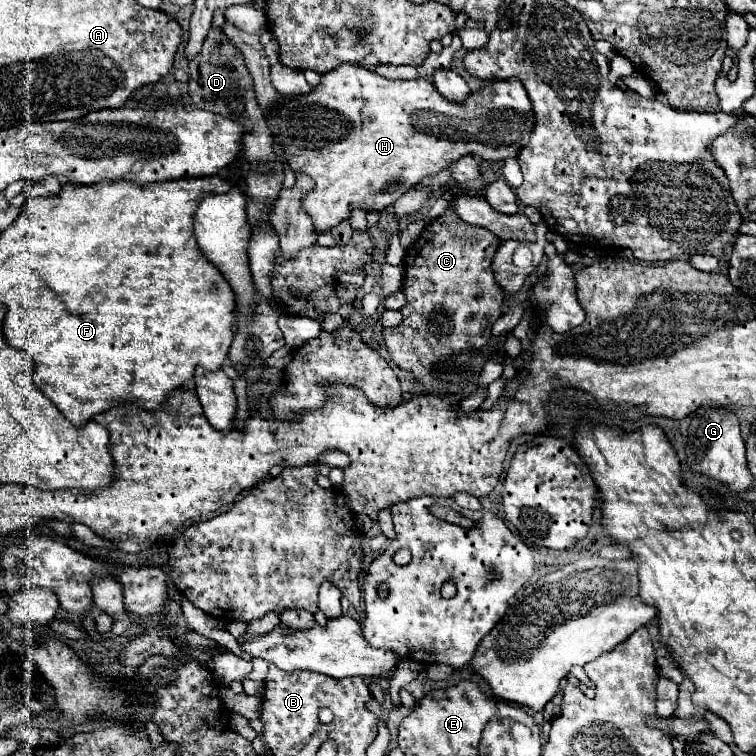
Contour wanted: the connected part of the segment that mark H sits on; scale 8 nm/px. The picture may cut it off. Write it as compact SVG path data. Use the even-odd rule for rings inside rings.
M340 64L338 68L322 74L322 82L316 84L316 86L312 86L308 94L300 94L300 96L292 96L292 98L284 98L282 96L282 102L274 104L274 108L268 112L266 122L268 122L268 126L272 130L274 142L278 142L282 146L282 158L290 166L290 170L294 174L306 174L306 176L310 176L314 180L314 190L310 190L310 192L306 192L302 196L302 208L312 218L314 232L322 234L322 232L328 232L330 228L338 226L340 222L350 220L352 210L364 210L364 212L382 212L382 210L386 210L410 186L418 184L426 176L432 176L432 174L448 168L452 162L460 160L466 154L478 154L484 160L506 160L510 156L518 156L520 148L524 148L524 144L528 144L528 138L532 134L534 112L532 112L530 98L528 98L524 86L518 80L502 80L502 82L490 84L490 86L486 86L486 88L470 94L464 104L456 104L456 102L446 100L434 88L434 84L428 82L428 80L424 80L424 78L418 78L418 80L388 80L388 78L378 76L376 72L372 72L368 68L360 68L360 66L354 66L354 64Z

